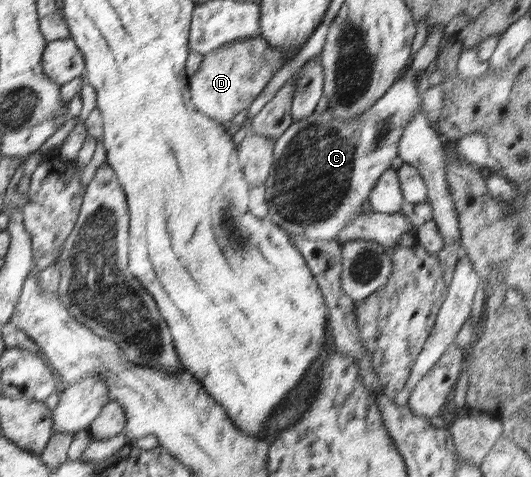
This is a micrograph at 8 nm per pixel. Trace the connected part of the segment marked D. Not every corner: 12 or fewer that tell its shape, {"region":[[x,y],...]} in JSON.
{"region":[[231,42],[188,78],[192,106],[228,126],[301,48]]}

